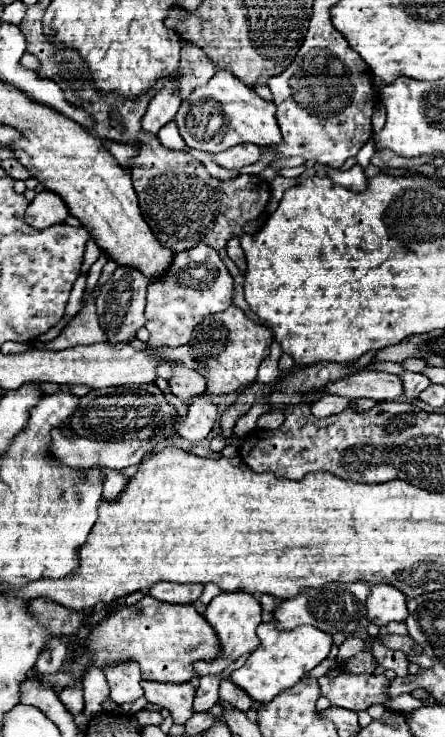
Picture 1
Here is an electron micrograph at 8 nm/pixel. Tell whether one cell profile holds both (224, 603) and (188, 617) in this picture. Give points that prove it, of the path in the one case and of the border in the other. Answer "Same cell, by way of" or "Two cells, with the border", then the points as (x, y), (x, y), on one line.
Two cells, with the border (198, 678), (197, 671), (194, 669), (194, 663), (198, 661), (211, 662), (211, 660), (216, 660), (222, 654), (217, 632), (207, 622), (202, 611)

